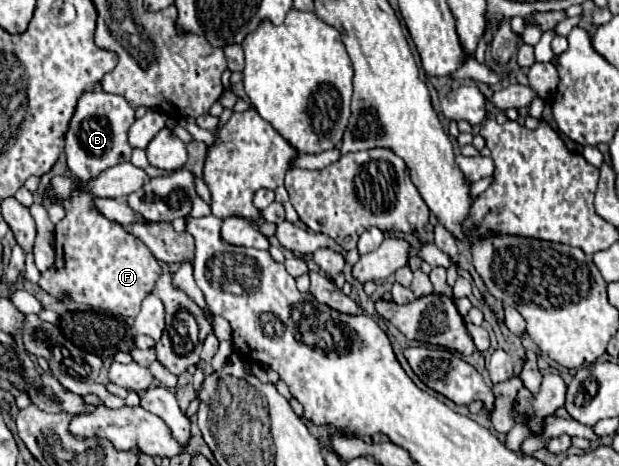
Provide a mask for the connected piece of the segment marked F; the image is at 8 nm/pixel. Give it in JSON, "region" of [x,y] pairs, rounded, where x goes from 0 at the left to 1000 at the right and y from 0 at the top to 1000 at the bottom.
{"region":[[[124,406],[90,436],[105,448],[105,466],[89,487],[89,564],[66,590],[69,624],[89,637],[111,624],[118,646],[141,650],[153,670],[194,685],[221,680],[231,642],[260,594],[257,560],[228,513],[157,453],[147,414]]]}

